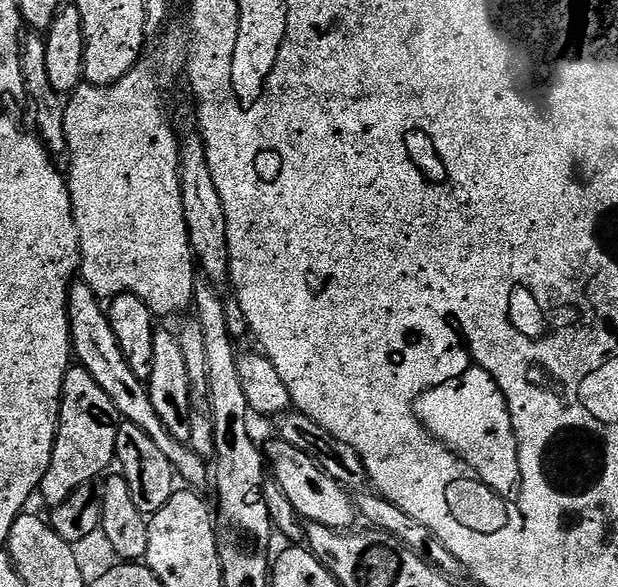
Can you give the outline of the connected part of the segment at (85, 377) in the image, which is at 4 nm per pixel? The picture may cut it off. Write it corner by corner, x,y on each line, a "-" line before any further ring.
69,366
60,394
60,424
56,430
54,453
50,457
50,469
46,469
46,477
42,477
38,488
39,498
44,498
49,508
57,507
66,501
66,497
70,497
70,493
89,486
96,481
92,479
101,474
100,479
109,470
107,467
113,466
116,458
119,428
114,401
106,397
98,381
94,381
84,367

